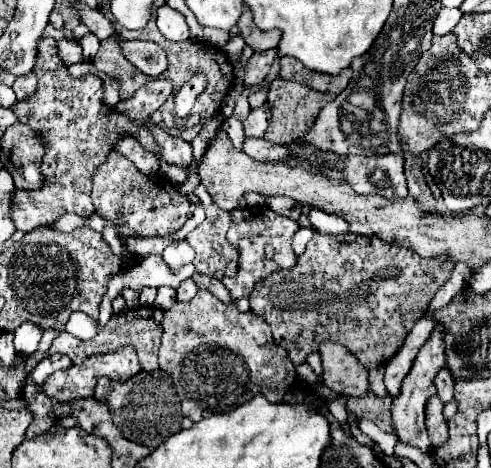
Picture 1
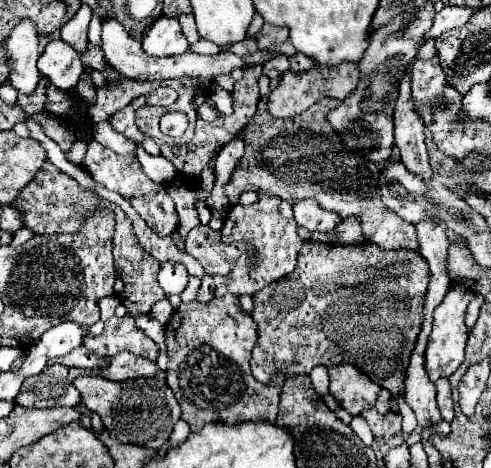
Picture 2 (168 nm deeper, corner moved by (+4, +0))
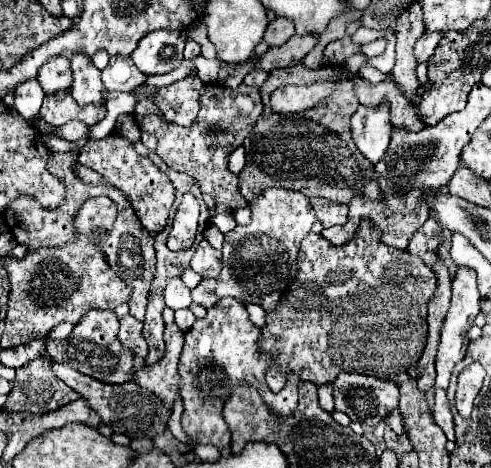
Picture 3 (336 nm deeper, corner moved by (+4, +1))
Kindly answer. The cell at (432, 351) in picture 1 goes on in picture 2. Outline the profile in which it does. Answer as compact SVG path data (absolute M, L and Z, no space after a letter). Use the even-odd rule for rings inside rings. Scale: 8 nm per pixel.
M454 284L448 290L448 294L444 296L444 300L440 302L440 306L436 306L436 310L434 310L434 324L432 324L428 346L424 352L424 358L426 358L424 368L432 382L452 374L464 360L464 346L468 340L468 328L464 324L464 314L466 314L468 302L470 302L470 290L466 290L460 284Z

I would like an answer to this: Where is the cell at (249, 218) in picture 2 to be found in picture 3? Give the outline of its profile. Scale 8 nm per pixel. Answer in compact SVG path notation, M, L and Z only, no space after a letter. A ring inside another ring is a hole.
M266 189L256 201L252 201L252 223L250 225L238 225L230 233L226 233L224 249L222 249L222 273L216 279L202 279L196 289L192 289L192 299L198 305L204 305L206 309L214 307L222 297L234 297L240 303L256 303L264 311L274 311L280 303L280 297L288 283L296 277L296 255L300 249L300 241L312 231L312 225L316 223L314 209L306 195L298 191L288 189Z

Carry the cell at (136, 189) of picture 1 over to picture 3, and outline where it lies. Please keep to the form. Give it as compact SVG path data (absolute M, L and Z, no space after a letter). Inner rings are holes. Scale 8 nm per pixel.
M108 135L104 139L92 139L86 143L86 147L78 155L78 163L100 173L110 185L122 189L126 197L130 199L138 219L150 233L160 233L160 229L166 227L168 221L168 211L174 203L176 189L172 181L162 173L148 157L136 153L134 145L122 137L122 135Z

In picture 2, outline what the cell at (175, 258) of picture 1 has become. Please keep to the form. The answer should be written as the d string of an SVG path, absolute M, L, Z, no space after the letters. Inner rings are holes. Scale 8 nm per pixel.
M172 260L162 262L158 272L158 282L166 294L180 294L188 284L186 266L182 262L172 262Z

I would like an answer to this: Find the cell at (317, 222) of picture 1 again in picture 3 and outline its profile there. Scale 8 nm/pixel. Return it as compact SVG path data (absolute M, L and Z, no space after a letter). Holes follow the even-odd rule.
M314 197L310 199L316 219L324 225L324 227L334 227L334 225L344 225L346 223L346 215L348 215L348 207L336 201L328 201L324 197Z

